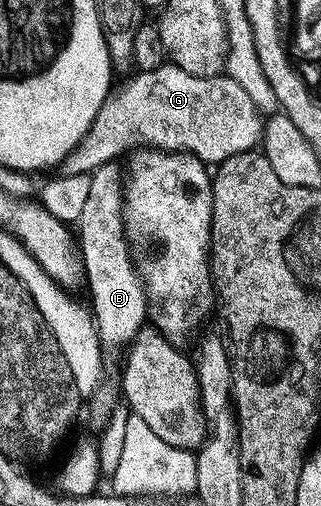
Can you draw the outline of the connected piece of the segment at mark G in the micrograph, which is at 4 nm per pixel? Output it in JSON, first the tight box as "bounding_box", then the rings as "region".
{"bounding_box":[59,62,263,175],"region":[[[164,62],[158,69],[136,75],[105,99],[91,130],[59,165],[60,175],[91,174],[99,166],[116,161],[124,148],[132,149],[136,136],[162,152],[187,152],[209,166],[240,152],[252,152],[260,145],[263,113],[251,102],[247,90],[228,74],[196,76],[177,64]]]}

